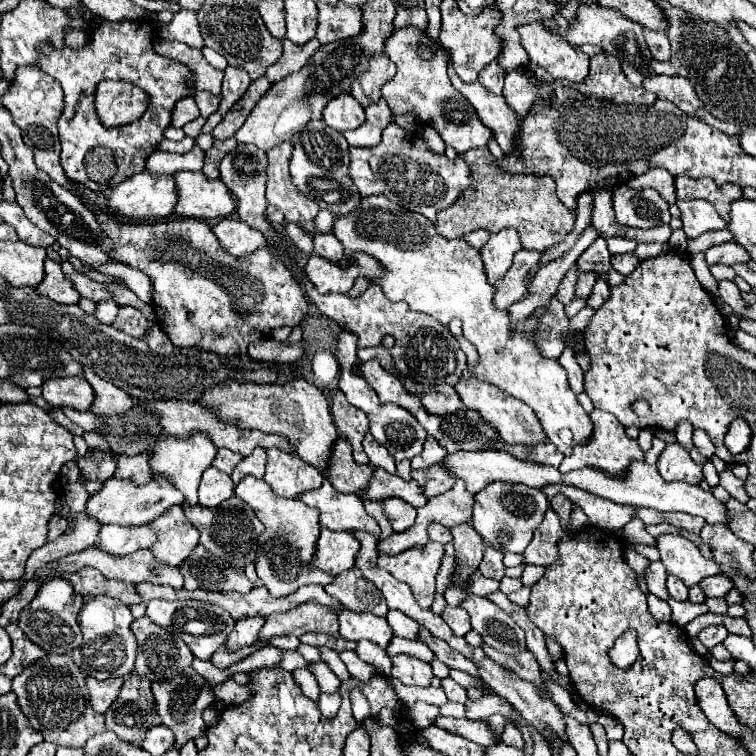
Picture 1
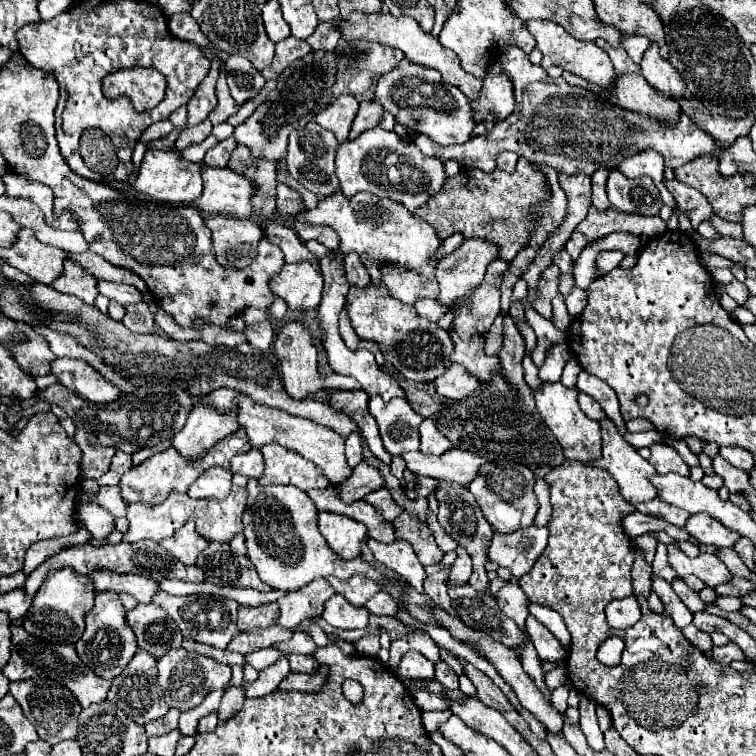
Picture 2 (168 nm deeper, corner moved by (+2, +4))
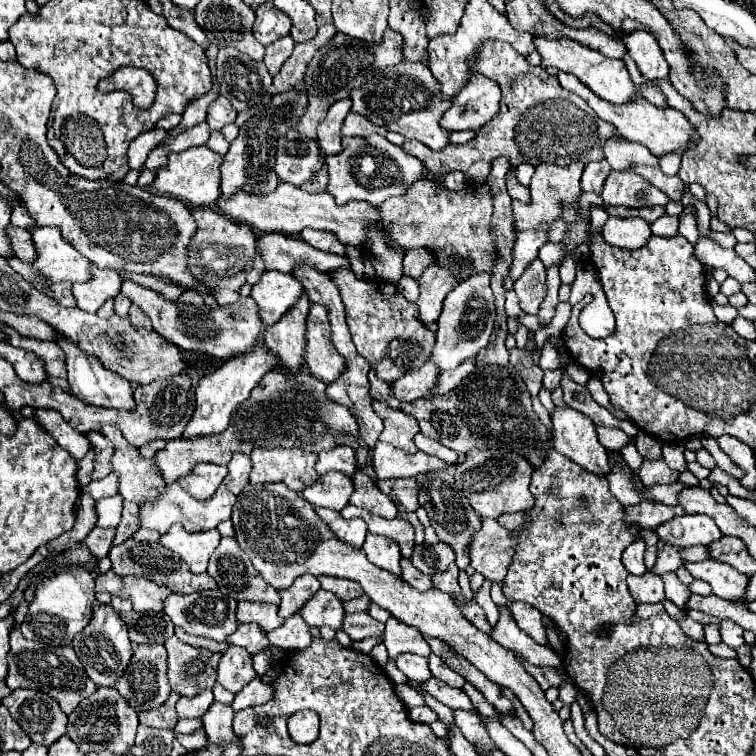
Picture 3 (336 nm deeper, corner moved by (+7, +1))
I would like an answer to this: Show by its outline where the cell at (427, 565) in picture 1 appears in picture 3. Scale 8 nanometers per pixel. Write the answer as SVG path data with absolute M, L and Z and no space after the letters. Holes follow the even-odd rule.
M368 533L362 549L370 563L394 573L396 577L402 577L402 567L400 567L402 555L400 555L398 545L392 539L384 539L380 535Z

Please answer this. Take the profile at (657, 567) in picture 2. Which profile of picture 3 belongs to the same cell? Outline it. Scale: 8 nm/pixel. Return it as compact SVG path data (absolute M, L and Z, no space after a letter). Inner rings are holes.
M662 573L660 579L666 583L666 597L676 603L678 607L684 609L684 599L688 599L690 595L690 589L688 587L682 587L680 579L676 577L676 573Z

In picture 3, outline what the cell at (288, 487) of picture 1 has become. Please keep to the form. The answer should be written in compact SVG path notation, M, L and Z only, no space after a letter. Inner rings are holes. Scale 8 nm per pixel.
M254 449L250 453L252 473L250 483L286 483L292 491L304 491L318 481L316 473L316 453L306 453L300 449Z

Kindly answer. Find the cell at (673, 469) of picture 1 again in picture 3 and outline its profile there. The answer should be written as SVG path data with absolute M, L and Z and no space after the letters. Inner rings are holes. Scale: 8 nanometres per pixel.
M646 459L638 471L644 483L676 483L680 473L670 469L664 459Z

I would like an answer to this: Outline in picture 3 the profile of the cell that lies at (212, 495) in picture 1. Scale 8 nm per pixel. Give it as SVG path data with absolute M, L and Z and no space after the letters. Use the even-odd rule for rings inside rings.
M200 463L194 467L192 475L180 479L180 485L190 497L204 501L214 495L214 491L218 489L218 485L226 475L228 475L226 467L214 463Z

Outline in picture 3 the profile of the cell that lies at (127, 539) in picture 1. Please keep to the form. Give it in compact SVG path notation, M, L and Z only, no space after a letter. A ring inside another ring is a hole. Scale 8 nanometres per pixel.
M174 483L174 485L168 485L166 491L156 501L140 503L138 521L140 521L140 529L156 529L160 535L164 535L174 523L182 523L186 527L186 531L190 531L190 533L210 531L210 529L216 529L218 523L230 519L234 503L236 503L236 495L232 495L224 485L220 485L216 489L214 497L210 497L208 501L196 501L196 499L188 497L186 491L182 491L182 487L178 483Z

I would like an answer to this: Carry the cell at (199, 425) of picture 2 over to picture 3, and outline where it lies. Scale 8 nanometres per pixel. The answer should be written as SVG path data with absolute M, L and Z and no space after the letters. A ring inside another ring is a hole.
M260 341L252 351L238 355L238 357L232 357L226 363L222 363L220 367L212 369L204 379L200 379L200 383L196 387L196 409L194 409L194 415L188 421L182 437L192 439L198 435L224 433L236 407L250 397L250 391L258 385L258 381L270 369L274 369L274 365L278 365L278 359L272 355L272 351L268 351L264 347L264 341Z

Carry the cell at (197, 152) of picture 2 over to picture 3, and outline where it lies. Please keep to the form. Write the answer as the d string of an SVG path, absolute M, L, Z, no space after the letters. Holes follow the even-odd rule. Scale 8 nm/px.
M212 131L212 133L210 133L210 139L208 139L208 143L206 143L206 147L208 147L208 149L212 149L214 153L224 155L224 153L228 151L230 143L222 137L222 133L220 133L220 131Z

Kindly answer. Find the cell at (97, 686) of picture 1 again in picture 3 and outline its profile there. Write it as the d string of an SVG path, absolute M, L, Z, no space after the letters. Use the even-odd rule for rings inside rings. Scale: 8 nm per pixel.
M18 629L10 633L10 651L8 651L8 675L6 685L10 689L40 689L52 695L62 711L68 715L72 713L80 701L84 701L88 695L96 693L96 685L86 675L80 659L76 657L72 645L46 645L40 641L28 641L22 637Z

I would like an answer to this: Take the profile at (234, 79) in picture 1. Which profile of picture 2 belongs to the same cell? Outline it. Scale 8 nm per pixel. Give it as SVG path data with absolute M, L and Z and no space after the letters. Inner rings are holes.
M229 56L223 66L225 66L231 96L237 104L253 100L263 90L265 78L257 68L253 68L253 64L247 58Z

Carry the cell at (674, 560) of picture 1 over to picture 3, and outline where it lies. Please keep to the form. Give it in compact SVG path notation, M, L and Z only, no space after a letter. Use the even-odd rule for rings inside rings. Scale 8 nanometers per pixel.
M716 559L702 561L702 563L684 563L684 567L690 571L694 579L706 581L714 595L722 599L742 599L744 587L748 583L746 575L740 575L734 567L728 567L728 563L720 563Z

